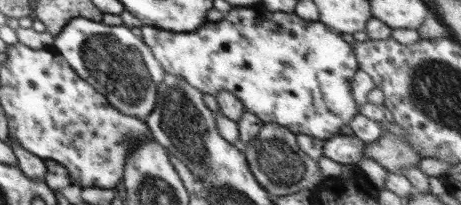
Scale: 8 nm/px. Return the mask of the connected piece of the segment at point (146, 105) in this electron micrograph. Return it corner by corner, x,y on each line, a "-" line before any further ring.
77,16
54,36
52,49
119,112
145,120
155,110
158,87
166,71
151,53
151,48
127,26
109,26

